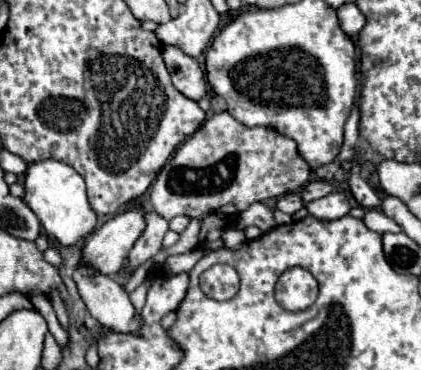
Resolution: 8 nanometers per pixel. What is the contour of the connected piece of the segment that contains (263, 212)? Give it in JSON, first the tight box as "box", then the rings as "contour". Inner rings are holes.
{"box":[238,202,276,232],"contour":[[[256,202],[252,204],[248,210],[244,210],[240,216],[238,216],[238,226],[240,228],[248,228],[248,226],[258,226],[262,232],[270,232],[276,222],[274,222],[274,214],[272,210],[262,204],[262,202]]]}

